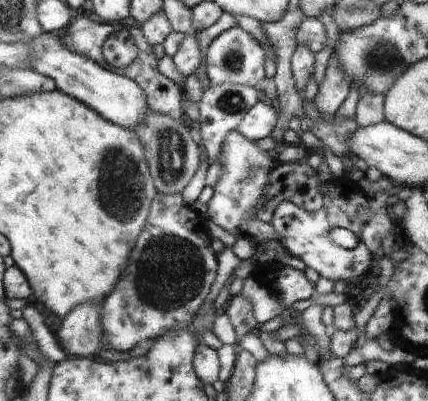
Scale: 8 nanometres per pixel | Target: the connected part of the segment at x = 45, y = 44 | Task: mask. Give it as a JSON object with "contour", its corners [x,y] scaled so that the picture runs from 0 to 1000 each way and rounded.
{"contour":[[[96,85],[75,100],[75,115],[84,137],[77,155],[82,177],[126,197],[143,232],[180,244],[236,292],[304,324],[315,324],[336,299],[348,277],[343,234],[308,197],[236,167],[194,135],[166,132],[124,85]]]}

